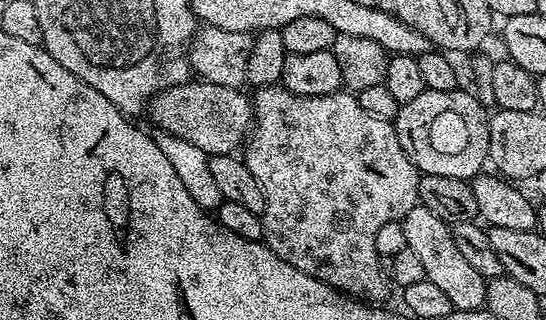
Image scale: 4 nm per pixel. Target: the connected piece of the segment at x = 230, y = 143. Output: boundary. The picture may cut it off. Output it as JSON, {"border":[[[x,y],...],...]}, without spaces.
{"border":[[[201,79],[185,81],[183,85],[168,87],[151,99],[148,118],[155,130],[187,140],[204,151],[209,158],[216,155],[237,154],[243,148],[254,123],[254,107],[242,89],[220,87]]]}

